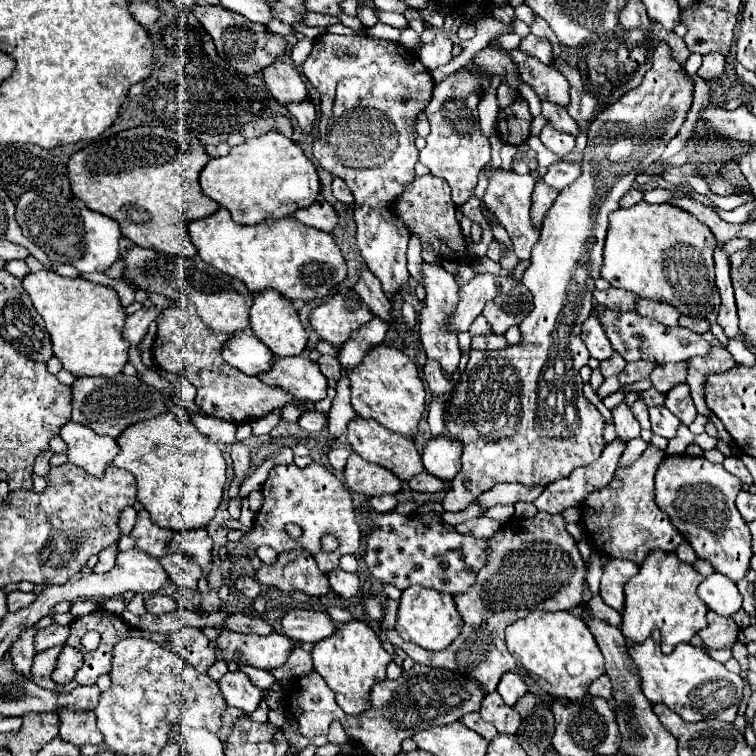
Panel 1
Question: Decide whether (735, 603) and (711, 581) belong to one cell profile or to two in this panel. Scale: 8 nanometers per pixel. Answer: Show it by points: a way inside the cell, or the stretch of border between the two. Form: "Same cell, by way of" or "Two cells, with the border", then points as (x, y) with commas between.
Same cell, by way of (723, 592)

